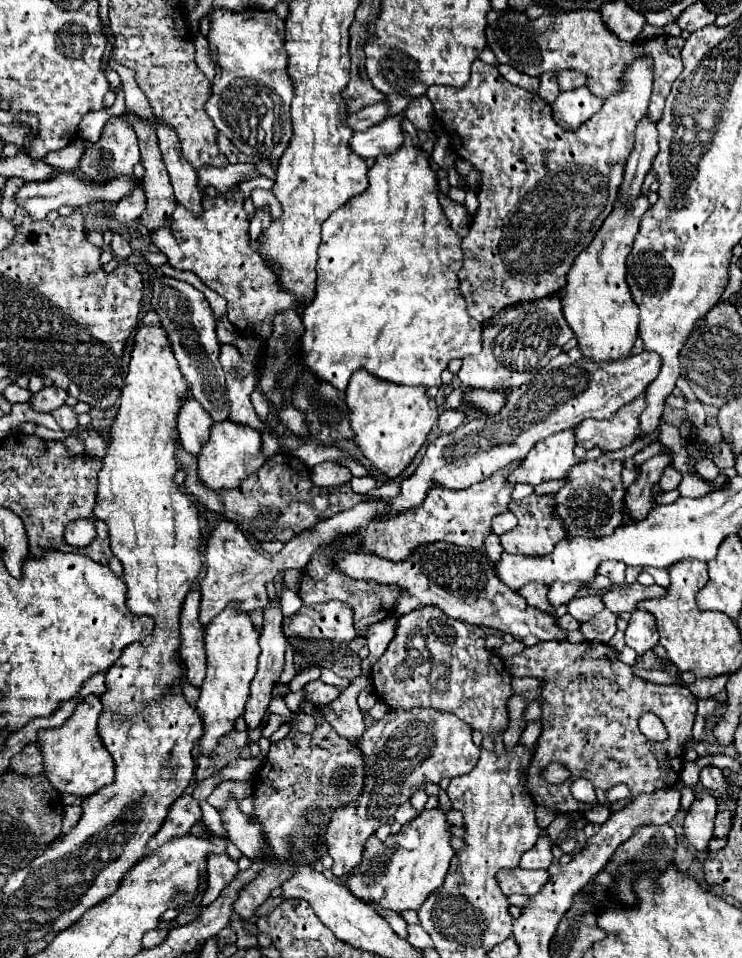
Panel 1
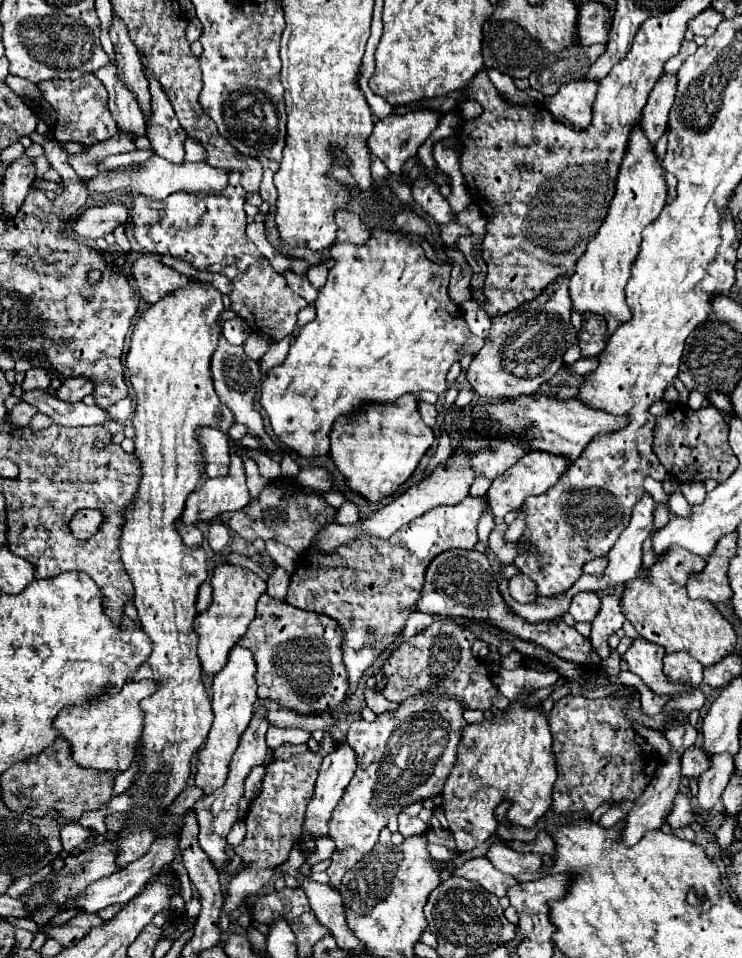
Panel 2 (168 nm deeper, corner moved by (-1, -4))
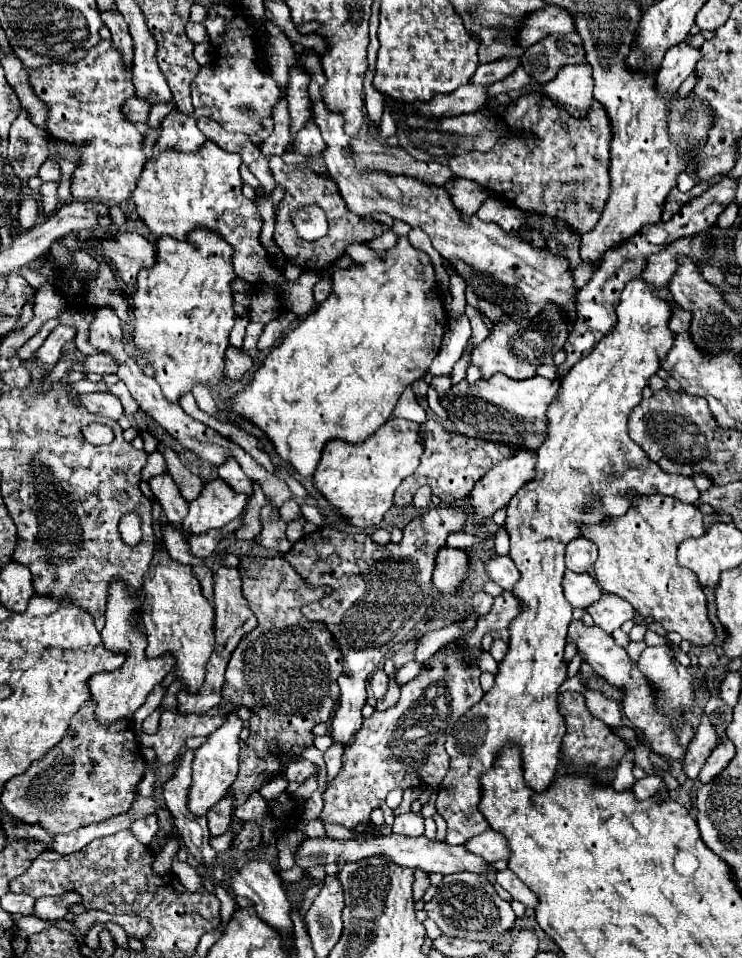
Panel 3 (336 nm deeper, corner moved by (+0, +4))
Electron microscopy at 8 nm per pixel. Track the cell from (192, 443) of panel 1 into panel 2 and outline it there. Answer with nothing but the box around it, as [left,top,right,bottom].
[198,427,230,477]

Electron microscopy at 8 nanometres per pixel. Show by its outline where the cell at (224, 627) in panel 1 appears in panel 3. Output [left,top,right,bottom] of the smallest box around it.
[189,711,243,815]

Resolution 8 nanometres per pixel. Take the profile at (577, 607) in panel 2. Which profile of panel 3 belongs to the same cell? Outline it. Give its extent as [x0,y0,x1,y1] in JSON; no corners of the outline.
[563,571,603,609]

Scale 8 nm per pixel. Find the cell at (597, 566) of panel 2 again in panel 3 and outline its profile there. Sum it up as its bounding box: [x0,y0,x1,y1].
[567,539,597,573]

